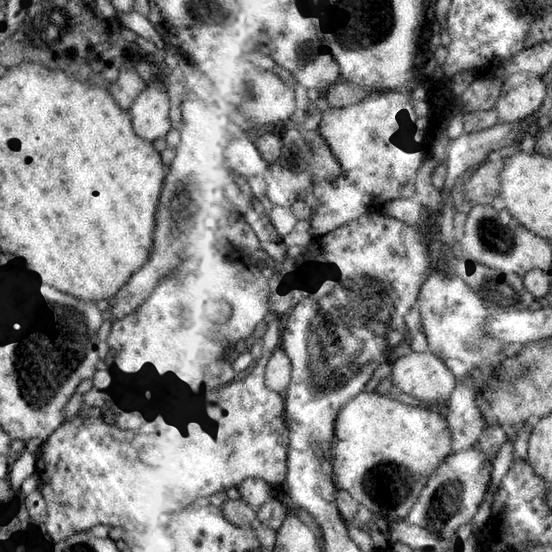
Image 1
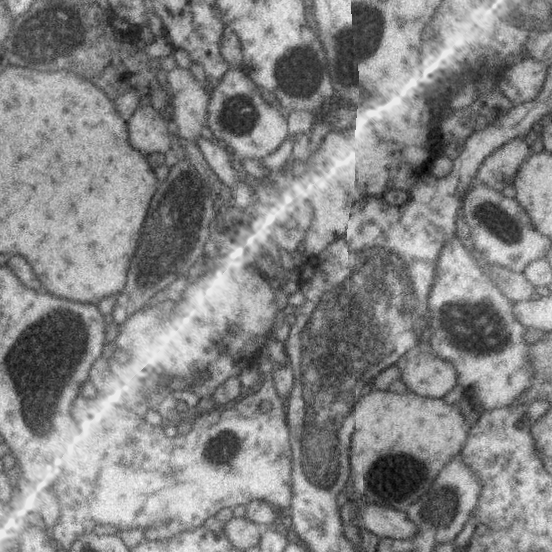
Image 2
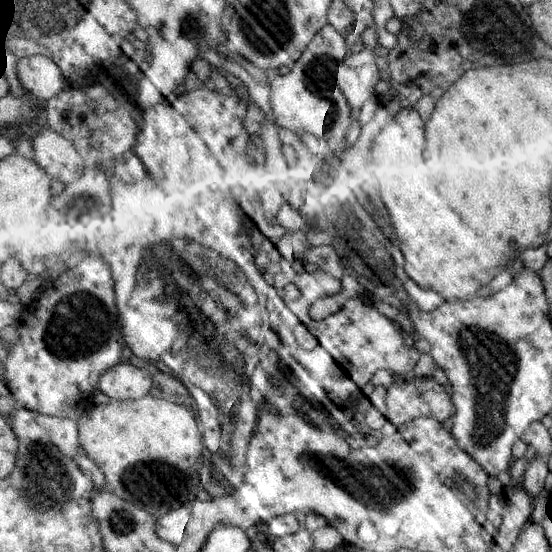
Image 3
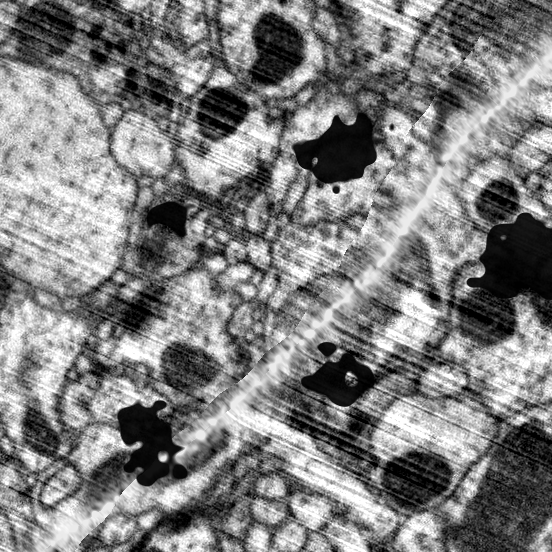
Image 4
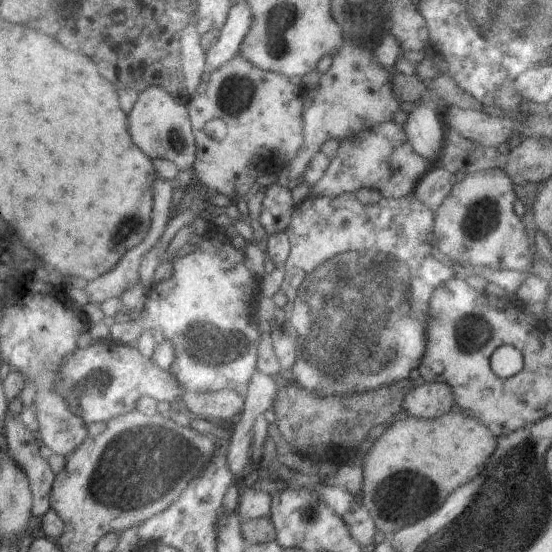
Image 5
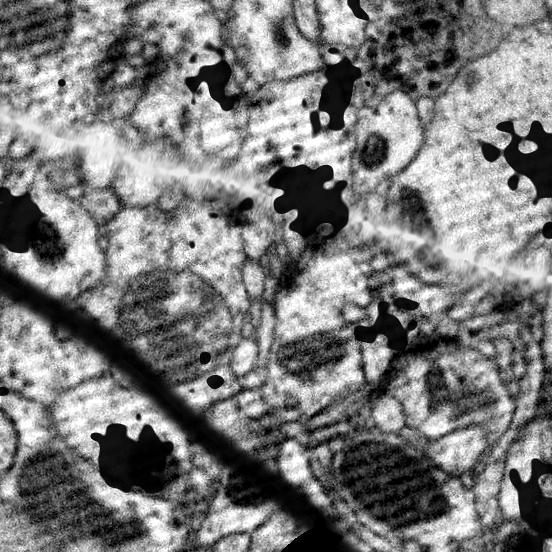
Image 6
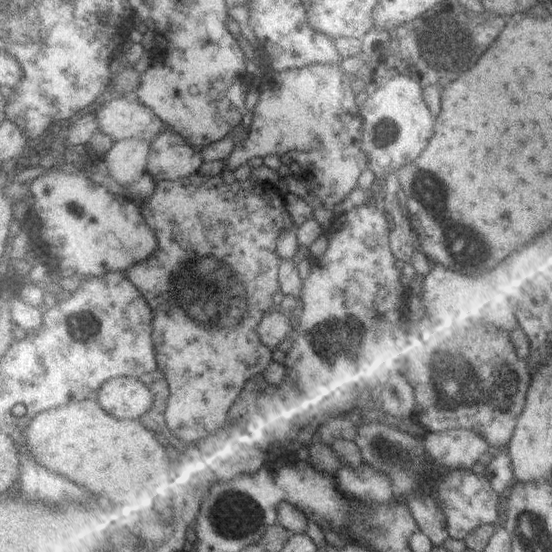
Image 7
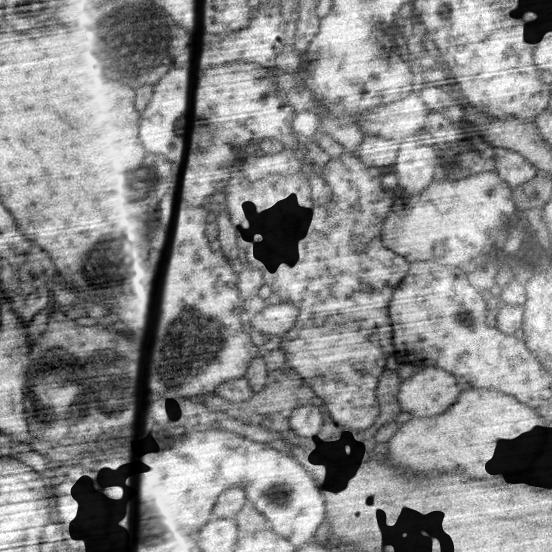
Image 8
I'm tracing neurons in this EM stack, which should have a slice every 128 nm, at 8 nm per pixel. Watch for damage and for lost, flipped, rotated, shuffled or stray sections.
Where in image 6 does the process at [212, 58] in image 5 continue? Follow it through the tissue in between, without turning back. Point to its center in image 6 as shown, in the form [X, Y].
[304, 6]

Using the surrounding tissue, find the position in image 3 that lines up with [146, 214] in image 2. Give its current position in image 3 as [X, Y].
[384, 213]

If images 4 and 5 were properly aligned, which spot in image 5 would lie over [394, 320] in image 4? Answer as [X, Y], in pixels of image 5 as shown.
[378, 339]

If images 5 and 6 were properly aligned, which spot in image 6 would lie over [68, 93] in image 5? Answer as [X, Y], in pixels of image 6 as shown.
[487, 99]

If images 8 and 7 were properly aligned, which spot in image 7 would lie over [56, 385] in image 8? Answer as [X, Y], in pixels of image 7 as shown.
[498, 379]

